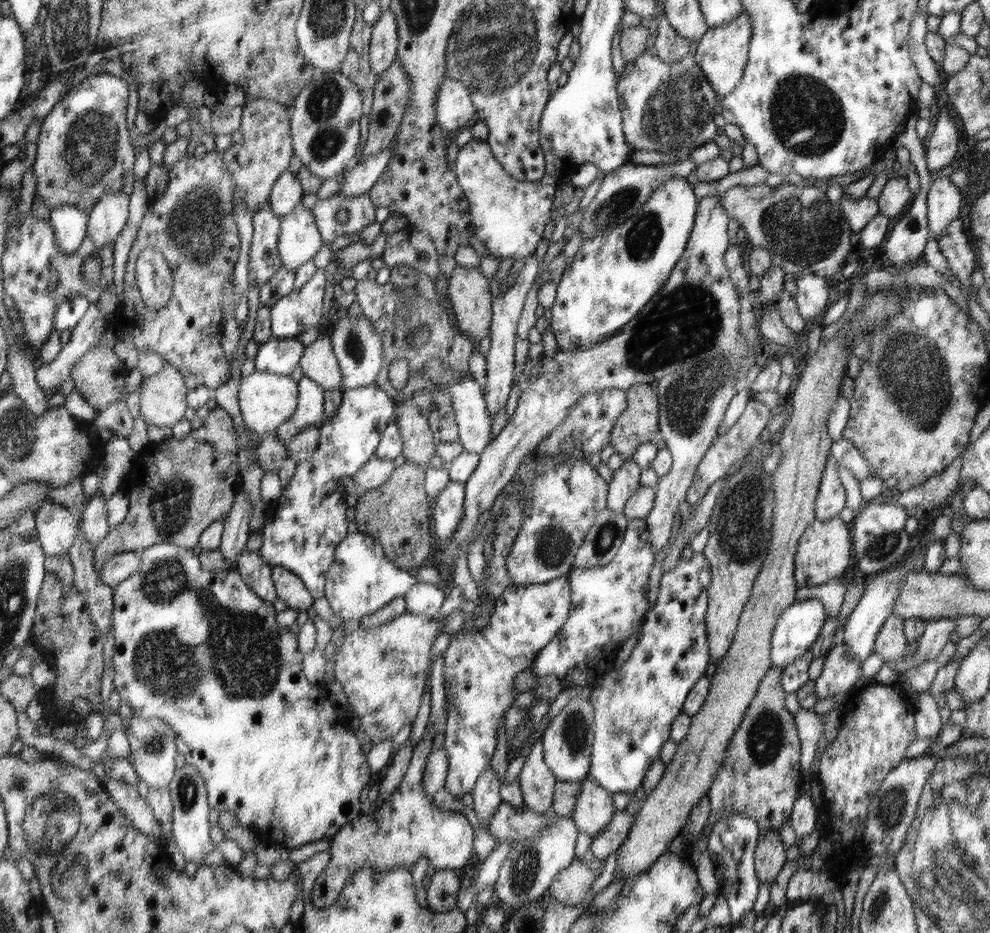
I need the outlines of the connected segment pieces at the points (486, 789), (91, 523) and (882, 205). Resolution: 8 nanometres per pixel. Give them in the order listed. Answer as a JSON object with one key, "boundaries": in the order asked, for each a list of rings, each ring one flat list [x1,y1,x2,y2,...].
{"boundaries":[[[489,766,471,790,474,812,484,828,487,828,495,812,504,804,500,793,502,784,503,781,498,781,496,773]],[[100,484,98,485,99,489,83,510,83,518,79,525,79,531,84,534,84,540,88,540,88,544,92,544,93,547,98,546,111,530,107,519,107,500,102,496]],[[900,173,897,178,888,178,877,201,878,212,888,218,900,216,913,198,908,181]]]}

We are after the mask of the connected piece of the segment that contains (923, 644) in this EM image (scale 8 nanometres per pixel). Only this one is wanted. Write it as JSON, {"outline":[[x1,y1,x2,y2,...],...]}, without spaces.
{"outline":[[938,619,925,621,925,627,918,639,918,650,913,658,905,661,902,670,912,670,920,666,923,662,934,660,944,648,944,645,950,640,950,634,957,627,955,619]]}

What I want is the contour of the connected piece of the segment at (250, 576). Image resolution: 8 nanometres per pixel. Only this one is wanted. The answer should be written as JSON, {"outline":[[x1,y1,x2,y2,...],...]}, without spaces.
{"outline":[[244,549,235,562,235,570,238,570,247,584,269,603,278,600,278,592,272,577,273,567,263,559,259,551,248,549]]}

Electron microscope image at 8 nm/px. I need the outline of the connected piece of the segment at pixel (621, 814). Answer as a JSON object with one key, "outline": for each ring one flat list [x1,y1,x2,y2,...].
{"outline":[[615,811,611,823,600,834,593,837,591,851,596,858,605,860,616,853,631,832,635,816,624,811]]}

